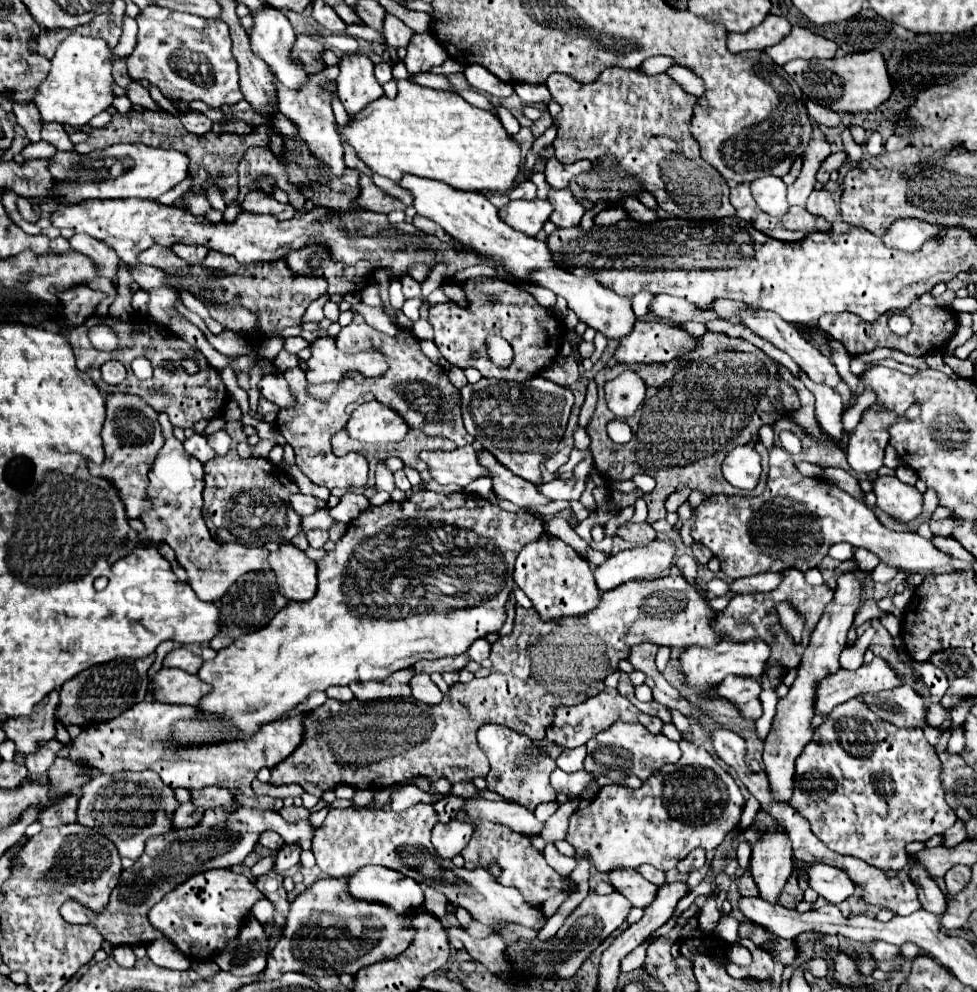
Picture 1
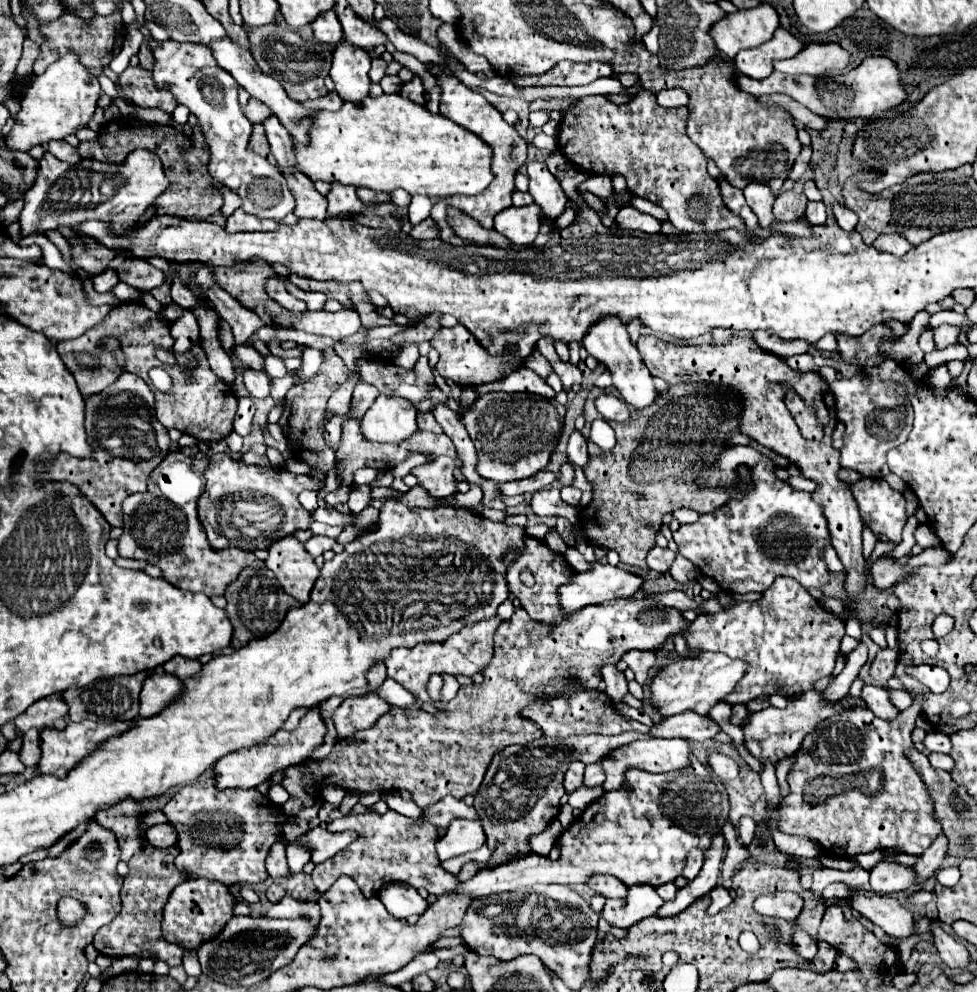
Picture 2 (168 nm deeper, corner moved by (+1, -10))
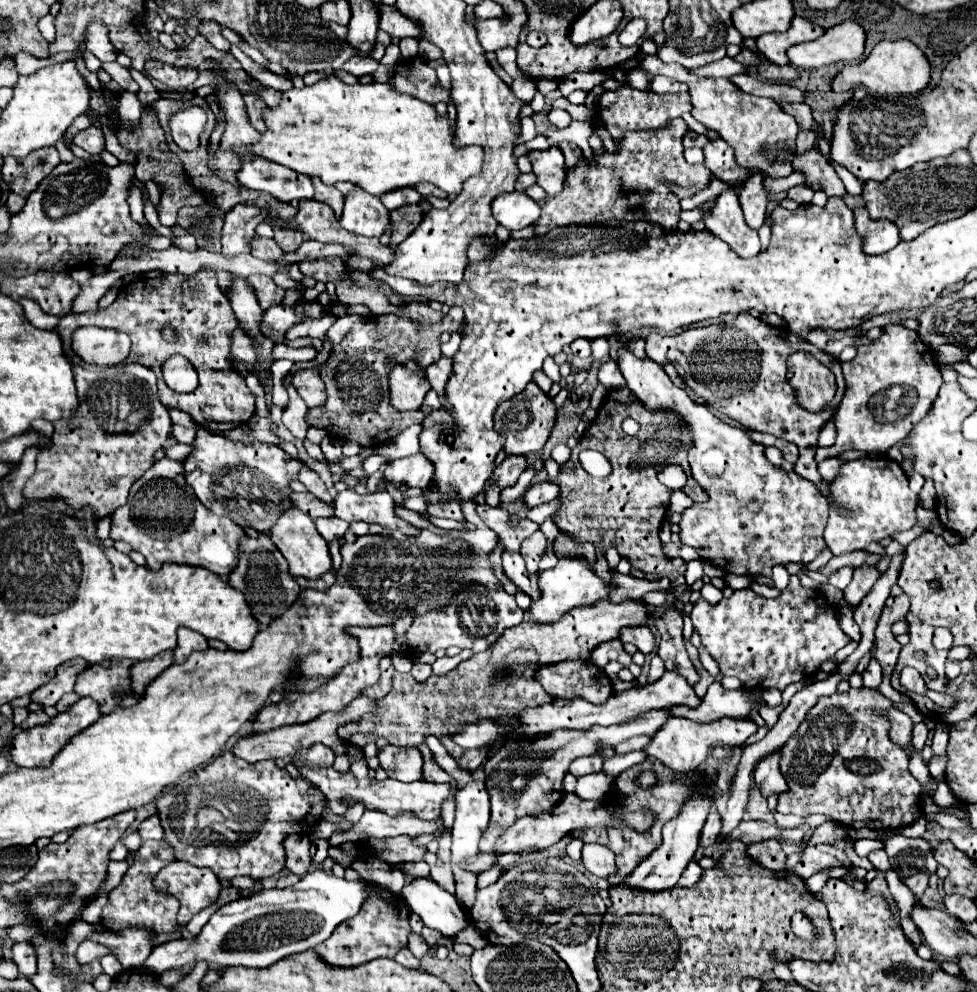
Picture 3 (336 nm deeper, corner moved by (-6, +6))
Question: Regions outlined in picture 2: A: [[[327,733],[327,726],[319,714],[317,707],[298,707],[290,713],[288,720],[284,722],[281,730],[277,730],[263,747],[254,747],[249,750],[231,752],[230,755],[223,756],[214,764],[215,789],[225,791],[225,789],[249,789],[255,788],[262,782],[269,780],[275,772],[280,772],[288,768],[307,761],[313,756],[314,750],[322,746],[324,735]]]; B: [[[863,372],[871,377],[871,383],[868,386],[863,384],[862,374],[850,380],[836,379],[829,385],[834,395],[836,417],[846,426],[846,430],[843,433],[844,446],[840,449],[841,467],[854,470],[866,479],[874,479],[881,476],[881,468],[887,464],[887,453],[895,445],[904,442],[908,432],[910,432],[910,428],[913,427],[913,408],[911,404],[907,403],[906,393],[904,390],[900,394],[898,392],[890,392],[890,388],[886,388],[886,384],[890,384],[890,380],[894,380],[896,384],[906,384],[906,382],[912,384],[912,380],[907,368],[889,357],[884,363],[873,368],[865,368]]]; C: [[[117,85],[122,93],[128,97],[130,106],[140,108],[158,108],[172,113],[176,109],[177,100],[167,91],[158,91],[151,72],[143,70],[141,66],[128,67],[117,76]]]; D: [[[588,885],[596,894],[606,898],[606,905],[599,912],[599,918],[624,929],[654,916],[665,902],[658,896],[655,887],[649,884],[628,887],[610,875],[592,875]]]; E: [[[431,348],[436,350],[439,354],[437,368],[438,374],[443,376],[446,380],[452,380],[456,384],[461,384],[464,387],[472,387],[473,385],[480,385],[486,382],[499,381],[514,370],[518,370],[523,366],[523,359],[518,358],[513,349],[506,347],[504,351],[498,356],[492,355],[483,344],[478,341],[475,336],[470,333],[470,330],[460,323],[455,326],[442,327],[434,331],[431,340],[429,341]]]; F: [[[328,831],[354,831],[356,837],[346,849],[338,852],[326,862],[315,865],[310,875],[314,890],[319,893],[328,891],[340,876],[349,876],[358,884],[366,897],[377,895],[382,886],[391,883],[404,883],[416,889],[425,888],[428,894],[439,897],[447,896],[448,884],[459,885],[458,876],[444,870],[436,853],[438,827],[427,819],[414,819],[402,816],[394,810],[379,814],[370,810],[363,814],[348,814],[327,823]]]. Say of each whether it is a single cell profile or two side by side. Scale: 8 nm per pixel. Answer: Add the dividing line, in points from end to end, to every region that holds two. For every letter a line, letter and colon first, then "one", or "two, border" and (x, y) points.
A: two, border (311, 709), (295, 728), (290, 731), (282, 729)
B: one
C: one
D: two, border (629, 887), (628, 895), (625, 898), (606, 899)
E: one
F: one

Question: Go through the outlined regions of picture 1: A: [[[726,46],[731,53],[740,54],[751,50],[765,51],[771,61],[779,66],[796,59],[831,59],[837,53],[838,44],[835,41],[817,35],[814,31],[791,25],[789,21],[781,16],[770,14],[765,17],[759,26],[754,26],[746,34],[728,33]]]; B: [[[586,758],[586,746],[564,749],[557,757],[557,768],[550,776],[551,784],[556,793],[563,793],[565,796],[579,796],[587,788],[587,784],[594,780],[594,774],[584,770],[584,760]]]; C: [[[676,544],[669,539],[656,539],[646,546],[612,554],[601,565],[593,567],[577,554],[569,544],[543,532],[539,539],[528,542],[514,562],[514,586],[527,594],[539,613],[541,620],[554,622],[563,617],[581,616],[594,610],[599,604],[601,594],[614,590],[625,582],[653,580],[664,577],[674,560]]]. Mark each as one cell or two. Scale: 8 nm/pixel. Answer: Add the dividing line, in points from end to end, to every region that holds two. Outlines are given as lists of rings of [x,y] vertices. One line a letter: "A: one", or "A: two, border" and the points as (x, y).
A: two, border (792, 25), (786, 35), (764, 50)
B: two, border (557, 767), (564, 772), (583, 769)
C: two, border (593, 567), (592, 573), (595, 585), (602, 592)

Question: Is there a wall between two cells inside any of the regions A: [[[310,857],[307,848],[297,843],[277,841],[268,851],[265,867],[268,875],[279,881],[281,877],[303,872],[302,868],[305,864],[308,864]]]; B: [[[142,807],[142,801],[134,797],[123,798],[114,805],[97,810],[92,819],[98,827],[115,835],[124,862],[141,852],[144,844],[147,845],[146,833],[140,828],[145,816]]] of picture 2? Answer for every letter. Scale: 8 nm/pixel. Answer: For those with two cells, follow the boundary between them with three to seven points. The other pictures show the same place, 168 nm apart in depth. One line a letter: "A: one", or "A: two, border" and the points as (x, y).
A: two, border (287, 843), (285, 845), (285, 862), (290, 874)
B: one

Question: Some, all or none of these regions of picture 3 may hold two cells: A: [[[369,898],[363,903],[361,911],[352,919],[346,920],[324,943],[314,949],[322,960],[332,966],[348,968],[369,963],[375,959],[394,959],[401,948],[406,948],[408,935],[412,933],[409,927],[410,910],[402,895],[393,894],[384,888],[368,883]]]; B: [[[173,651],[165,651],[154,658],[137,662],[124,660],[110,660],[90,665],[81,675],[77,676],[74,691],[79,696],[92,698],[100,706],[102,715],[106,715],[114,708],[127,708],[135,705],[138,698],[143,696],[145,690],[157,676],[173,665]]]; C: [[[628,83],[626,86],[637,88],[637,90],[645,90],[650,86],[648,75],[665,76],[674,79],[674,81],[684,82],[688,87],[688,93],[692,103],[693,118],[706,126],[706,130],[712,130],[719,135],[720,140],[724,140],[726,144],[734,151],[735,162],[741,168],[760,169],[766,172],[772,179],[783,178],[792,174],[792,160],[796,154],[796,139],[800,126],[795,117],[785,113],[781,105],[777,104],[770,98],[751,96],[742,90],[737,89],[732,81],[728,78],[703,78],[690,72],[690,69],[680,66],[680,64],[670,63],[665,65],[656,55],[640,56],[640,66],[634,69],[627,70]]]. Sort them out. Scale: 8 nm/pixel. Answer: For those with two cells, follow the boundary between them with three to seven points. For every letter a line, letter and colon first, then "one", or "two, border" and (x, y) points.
A: one
B: two, border (134, 662), (129, 669), (129, 687), (137, 698)
C: one

